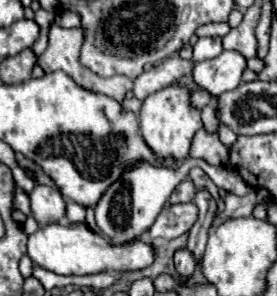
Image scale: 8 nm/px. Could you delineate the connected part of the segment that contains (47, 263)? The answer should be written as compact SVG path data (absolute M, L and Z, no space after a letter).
M48 224L44 228L40 228L38 232L34 232L28 238L28 256L32 258L34 264L52 270L56 274L96 274L96 272L104 272L104 270L116 270L116 272L124 272L124 270L142 270L146 266L152 264L154 260L154 252L150 244L144 244L140 240L132 242L132 244L124 244L120 248L108 244L108 240L104 240L104 236L92 232L86 224Z

